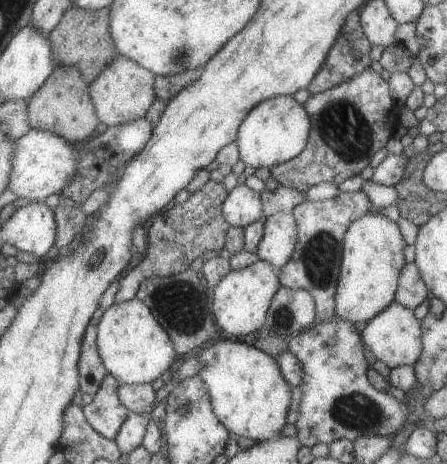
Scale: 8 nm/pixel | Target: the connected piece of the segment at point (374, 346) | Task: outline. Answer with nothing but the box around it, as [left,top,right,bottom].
[360,301,422,368]

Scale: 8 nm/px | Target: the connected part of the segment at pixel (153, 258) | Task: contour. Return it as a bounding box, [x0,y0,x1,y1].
[116,180,231,304]

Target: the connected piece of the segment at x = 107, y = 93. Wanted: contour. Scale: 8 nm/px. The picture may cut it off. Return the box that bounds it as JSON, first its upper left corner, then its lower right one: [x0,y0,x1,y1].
[90,55,156,126]

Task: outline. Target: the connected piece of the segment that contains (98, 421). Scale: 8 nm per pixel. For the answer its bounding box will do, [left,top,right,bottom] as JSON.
[84,373,130,440]

